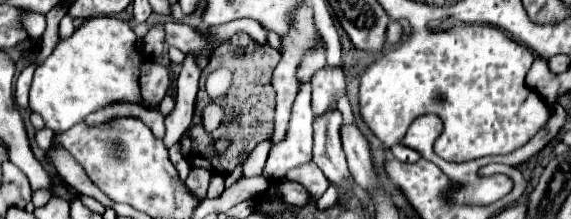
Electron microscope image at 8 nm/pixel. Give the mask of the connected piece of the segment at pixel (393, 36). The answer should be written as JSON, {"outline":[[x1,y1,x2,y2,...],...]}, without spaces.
{"outline":[[392,21,388,25,388,43,390,43,390,47,396,47,402,41,402,35,404,35,402,25,398,21]]}

